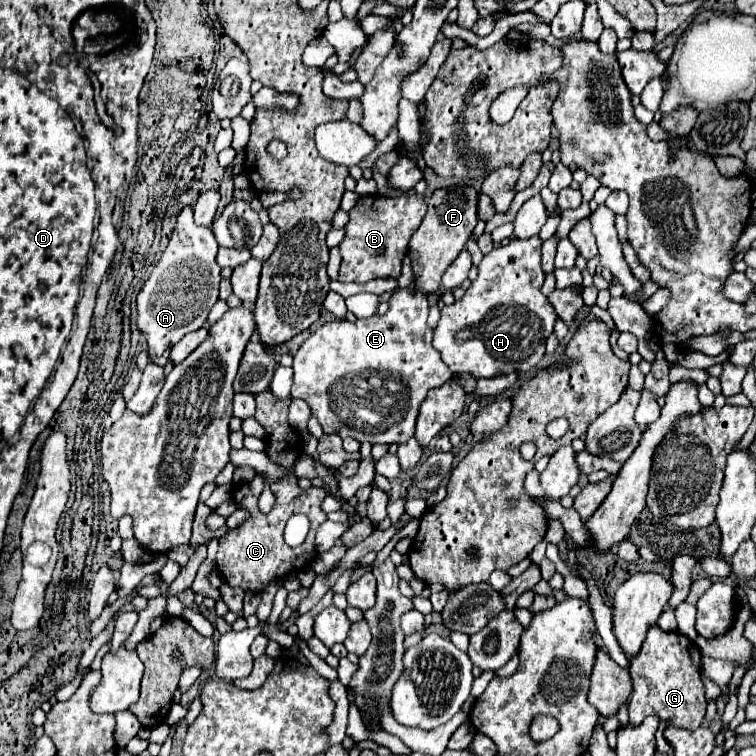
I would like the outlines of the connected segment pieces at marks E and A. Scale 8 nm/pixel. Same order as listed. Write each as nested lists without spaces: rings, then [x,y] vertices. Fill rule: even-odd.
[[[397,288],[389,300],[389,310],[387,314],[383,316],[371,316],[371,318],[363,318],[363,320],[357,320],[355,324],[347,322],[347,320],[341,320],[341,322],[329,322],[329,324],[323,324],[321,328],[317,328],[299,348],[299,352],[295,354],[293,358],[293,370],[295,370],[295,376],[293,376],[293,388],[291,388],[291,396],[293,398],[303,398],[311,412],[319,418],[323,430],[327,434],[339,434],[341,438],[345,436],[353,436],[357,438],[359,442],[371,442],[371,444],[403,444],[407,442],[409,438],[413,438],[415,434],[415,422],[417,422],[417,414],[419,414],[419,408],[423,404],[423,400],[427,398],[427,392],[431,388],[437,388],[441,386],[443,382],[451,380],[453,374],[451,370],[447,368],[447,364],[441,360],[441,354],[433,348],[431,344],[431,338],[433,338],[433,330],[427,326],[427,314],[429,314],[429,302],[427,302],[427,294],[423,294],[421,290],[413,290],[413,288]]]
[[[185,208],[179,216],[177,216],[177,224],[173,230],[173,236],[169,240],[167,250],[163,252],[161,260],[157,262],[157,266],[153,268],[149,280],[145,282],[143,290],[137,296],[137,310],[139,310],[139,330],[147,332],[147,352],[149,358],[159,364],[165,366],[169,360],[169,352],[171,348],[189,332],[199,330],[205,322],[207,322],[207,314],[209,308],[217,302],[219,298],[219,282],[221,282],[221,266],[217,264],[215,256],[217,256],[219,244],[213,236],[211,228],[203,228],[197,226],[193,222],[193,210]]]

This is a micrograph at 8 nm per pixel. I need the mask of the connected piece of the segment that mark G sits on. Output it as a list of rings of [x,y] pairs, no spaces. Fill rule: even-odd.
[[[651,626],[637,656],[631,658],[633,692],[629,700],[629,722],[639,726],[647,716],[657,716],[669,726],[697,730],[705,716],[705,686],[701,678],[701,650],[699,646],[679,632],[663,632]]]

